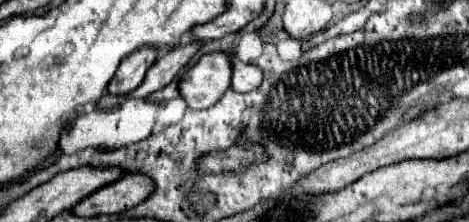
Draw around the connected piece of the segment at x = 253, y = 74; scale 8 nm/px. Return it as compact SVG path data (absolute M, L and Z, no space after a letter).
M232 58L232 90L234 92L252 92L262 82L262 70L256 64L244 64L238 58Z

